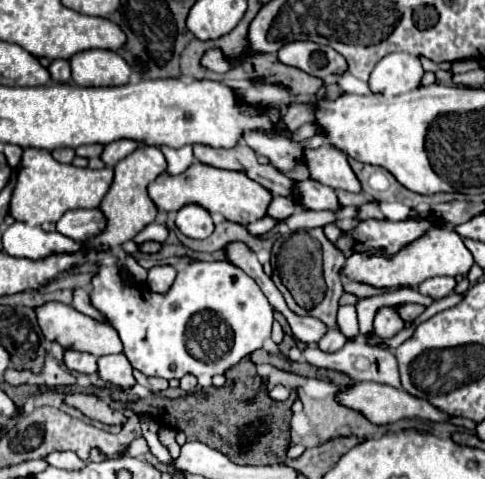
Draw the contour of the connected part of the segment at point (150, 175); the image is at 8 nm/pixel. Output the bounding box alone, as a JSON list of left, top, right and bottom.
[83,144,167,250]

